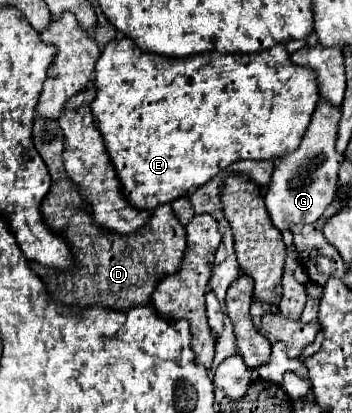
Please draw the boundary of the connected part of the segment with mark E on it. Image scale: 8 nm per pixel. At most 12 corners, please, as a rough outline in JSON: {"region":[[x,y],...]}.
{"region":[[124,36],[94,124],[128,202],[294,152],[318,104],[284,44],[170,58]]}

